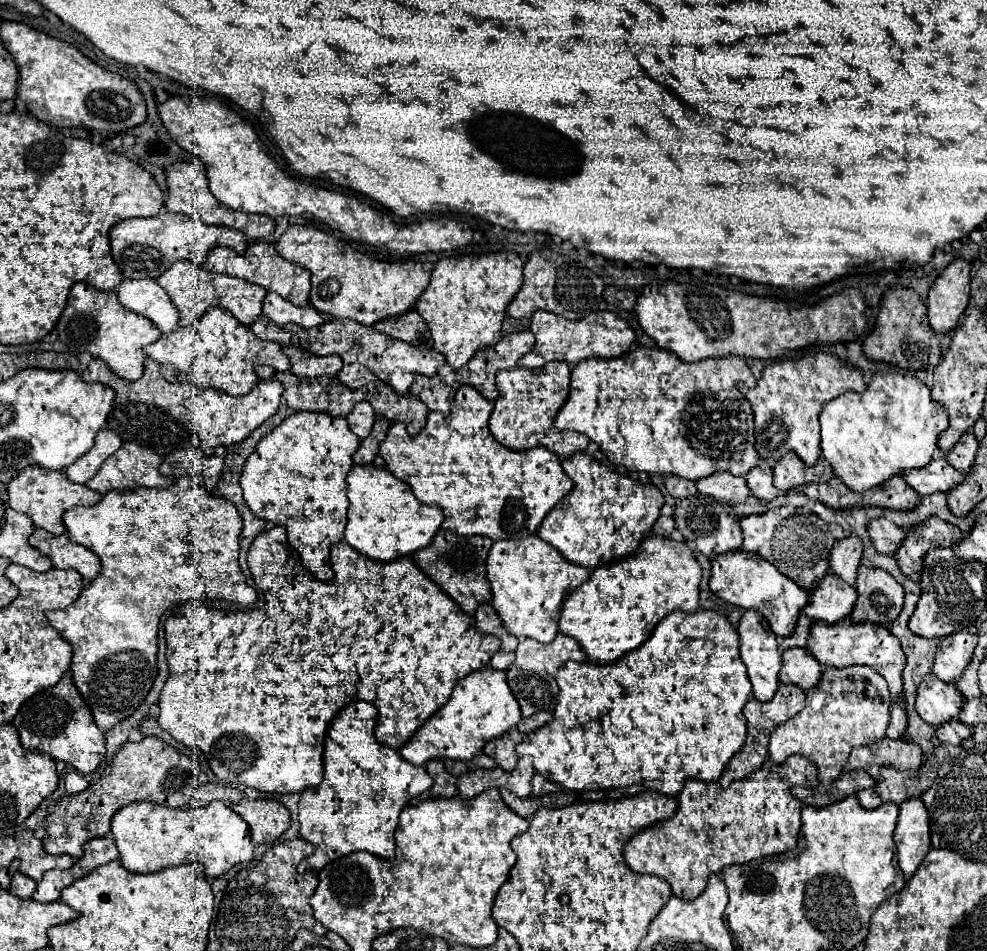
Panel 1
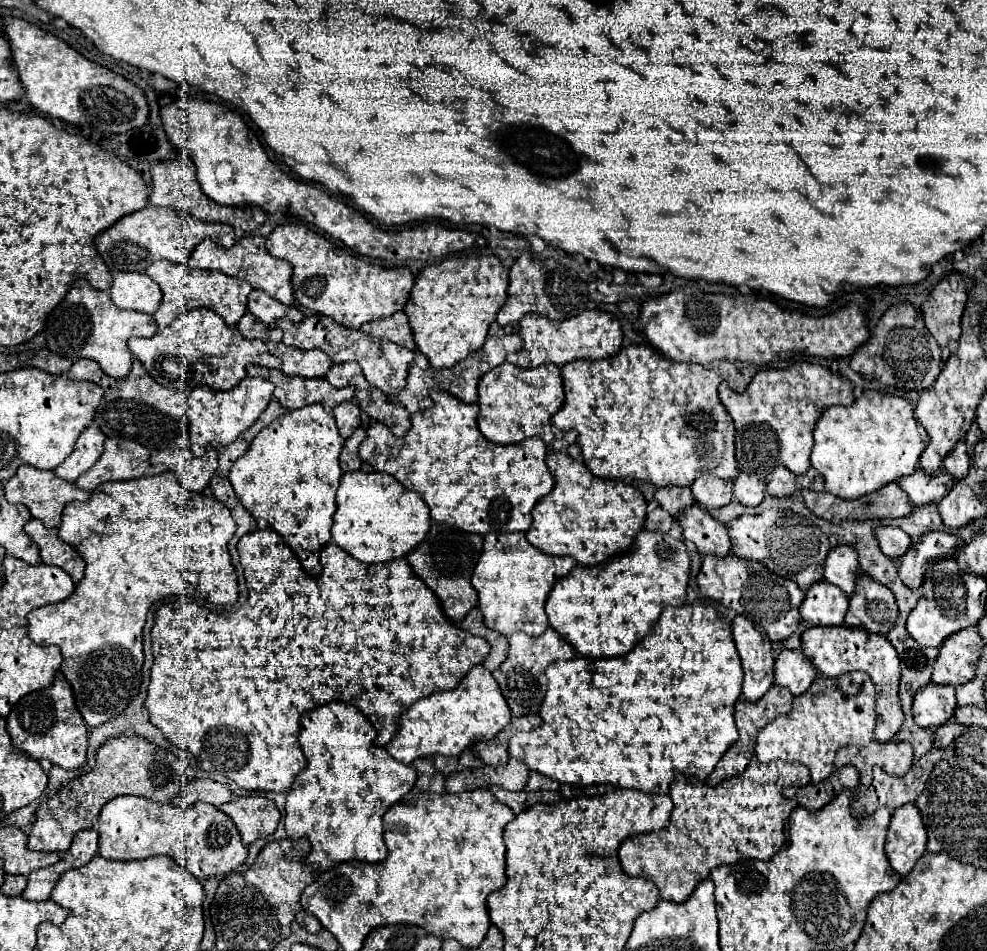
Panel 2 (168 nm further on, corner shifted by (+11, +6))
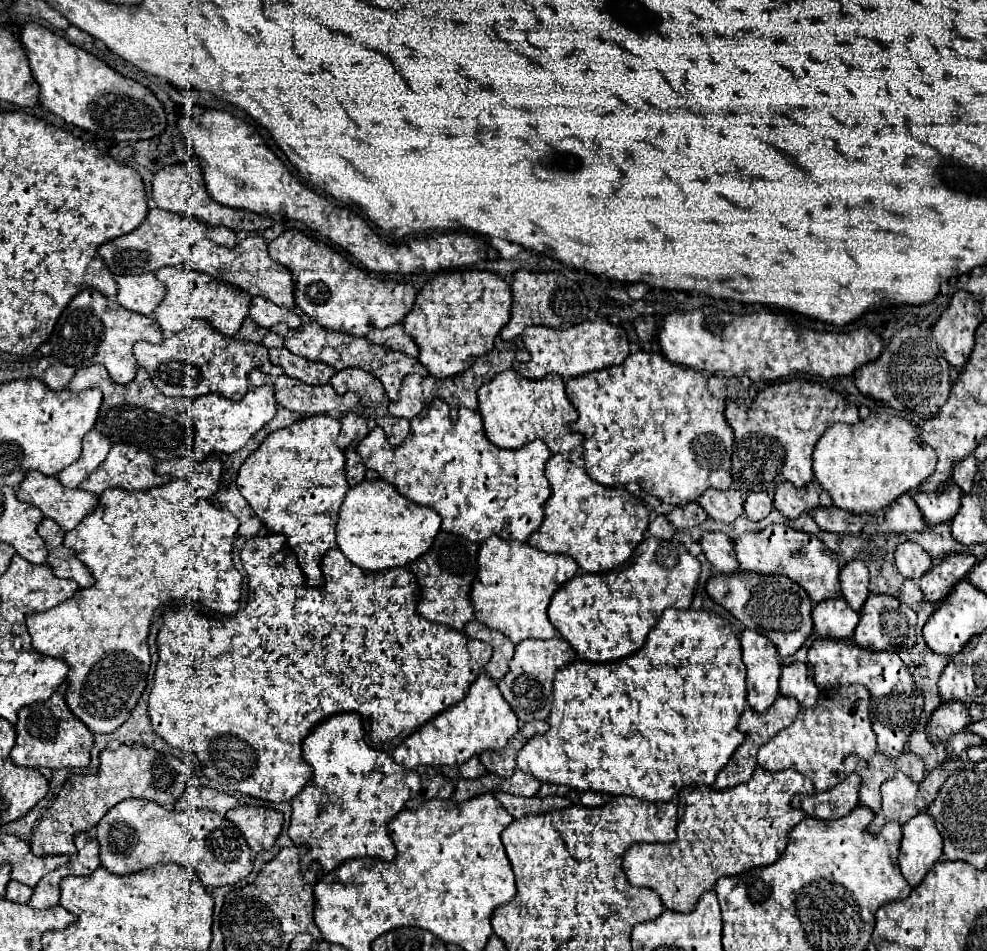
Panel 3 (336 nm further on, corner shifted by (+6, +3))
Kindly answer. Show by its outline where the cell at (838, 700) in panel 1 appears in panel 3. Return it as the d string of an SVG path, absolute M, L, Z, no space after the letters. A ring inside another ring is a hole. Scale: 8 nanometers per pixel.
M838 686L838 690L822 690L818 698L818 706L814 710L800 710L792 726L788 726L786 730L780 730L780 734L776 734L770 742L766 742L758 750L758 766L770 772L792 768L804 774L806 778L810 778L814 782L816 792L826 792L834 788L838 782L844 782L846 774L844 774L842 762L846 756L856 754L868 762L876 754L876 734L872 732L872 722L868 716L868 706L870 706L868 700L870 700L870 694L864 686Z

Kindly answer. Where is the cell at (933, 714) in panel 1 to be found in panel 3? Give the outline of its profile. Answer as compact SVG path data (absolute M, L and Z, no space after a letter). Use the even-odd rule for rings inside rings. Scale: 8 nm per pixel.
M948 702L942 704L930 718L930 726L926 726L928 738L930 742L944 742L950 736L966 730L966 726L970 724L970 714L968 708L962 706L960 702Z

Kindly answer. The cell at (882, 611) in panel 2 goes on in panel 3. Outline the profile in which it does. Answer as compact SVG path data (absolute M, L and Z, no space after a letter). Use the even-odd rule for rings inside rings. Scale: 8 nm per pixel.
M870 594L860 612L854 642L872 652L900 652L902 648L912 648L916 646L916 612L892 596Z

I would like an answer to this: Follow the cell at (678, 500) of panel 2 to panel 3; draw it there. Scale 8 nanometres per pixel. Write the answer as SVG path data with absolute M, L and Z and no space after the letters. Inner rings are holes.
M690 502L688 506L674 508L668 514L668 520L672 522L672 526L676 530L686 530L686 528L694 528L694 526L702 524L706 520L706 512L696 502Z

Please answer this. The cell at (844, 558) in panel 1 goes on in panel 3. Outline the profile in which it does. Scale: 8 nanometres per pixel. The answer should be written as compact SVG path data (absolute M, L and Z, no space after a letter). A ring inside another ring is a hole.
M852 560L840 570L840 584L842 584L842 596L848 602L848 606L856 612L862 610L870 590L868 590L868 568L862 560Z

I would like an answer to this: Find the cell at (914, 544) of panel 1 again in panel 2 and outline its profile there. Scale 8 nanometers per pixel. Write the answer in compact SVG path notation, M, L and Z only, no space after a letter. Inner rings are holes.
M927 531L919 537L915 545L907 549L905 555L897 557L895 563L899 565L899 577L909 589L919 589L925 567L933 563L933 559L953 557L955 549L963 547L965 541L957 535L949 535L945 531Z

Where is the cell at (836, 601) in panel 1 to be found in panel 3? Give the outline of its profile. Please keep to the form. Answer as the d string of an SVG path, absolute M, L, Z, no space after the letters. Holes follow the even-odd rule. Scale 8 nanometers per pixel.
M832 598L814 606L814 632L820 638L848 640L854 634L860 616L844 602L844 598Z

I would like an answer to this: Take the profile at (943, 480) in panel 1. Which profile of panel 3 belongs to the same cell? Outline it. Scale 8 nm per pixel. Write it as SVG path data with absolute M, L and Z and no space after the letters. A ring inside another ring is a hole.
M950 484L950 490L944 492L916 492L914 500L918 502L926 524L936 526L942 522L950 522L956 516L960 504L960 488L956 484Z

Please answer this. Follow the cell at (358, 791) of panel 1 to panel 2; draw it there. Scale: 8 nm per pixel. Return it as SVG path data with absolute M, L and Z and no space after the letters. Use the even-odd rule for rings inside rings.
M331 701L327 705L315 707L301 717L299 745L307 757L307 771L297 775L293 787L287 791L285 831L289 839L309 839L311 853L305 857L305 863L315 867L315 871L325 871L333 867L333 863L343 863L349 859L377 863L387 855L381 817L391 805L411 791L417 773L413 767L397 763L383 747L373 745L373 733L375 729L369 719L357 707L343 701Z

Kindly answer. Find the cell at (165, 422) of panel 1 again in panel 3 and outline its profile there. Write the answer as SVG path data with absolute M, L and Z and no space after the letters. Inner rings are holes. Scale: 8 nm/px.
M94 364L76 372L70 380L68 388L72 392L82 392L86 388L100 388L104 394L96 428L110 438L112 444L124 442L134 444L146 452L150 452L156 460L172 460L178 456L186 456L192 450L194 440L194 424L190 414L190 400L186 398L166 398L152 382L146 370L138 368L136 378L130 384L116 384L108 378L108 372L102 364Z

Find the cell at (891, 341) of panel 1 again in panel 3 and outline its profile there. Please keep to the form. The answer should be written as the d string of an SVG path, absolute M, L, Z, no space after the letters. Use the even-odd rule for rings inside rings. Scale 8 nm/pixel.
M904 326L900 328L886 352L878 358L878 362L868 362L866 366L854 372L854 384L864 394L878 402L884 402L888 408L896 410L902 418L916 422L936 416L944 406L950 394L950 364L942 356L936 340L932 338L930 328Z

